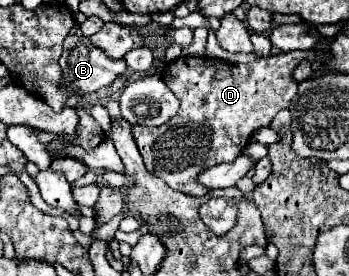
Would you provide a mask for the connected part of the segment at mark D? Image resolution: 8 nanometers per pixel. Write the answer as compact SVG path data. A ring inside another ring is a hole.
M329 49L323 53L291 51L243 65L187 55L167 63L161 79L177 95L181 107L177 115L161 127L133 127L133 137L147 171L163 179L175 191L193 197L207 195L209 191L197 183L197 175L205 167L233 161L247 147L257 129L269 127L273 117L281 109L289 107L293 95L297 93L297 83L291 79L291 73L303 59L327 65L331 53Z

